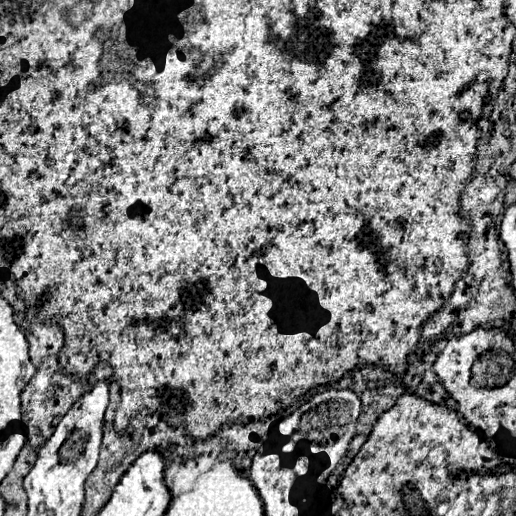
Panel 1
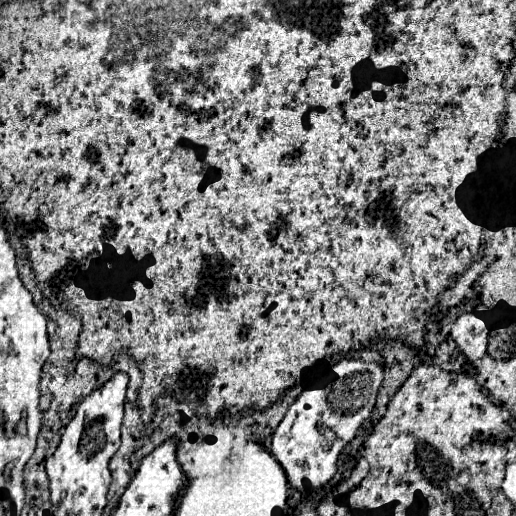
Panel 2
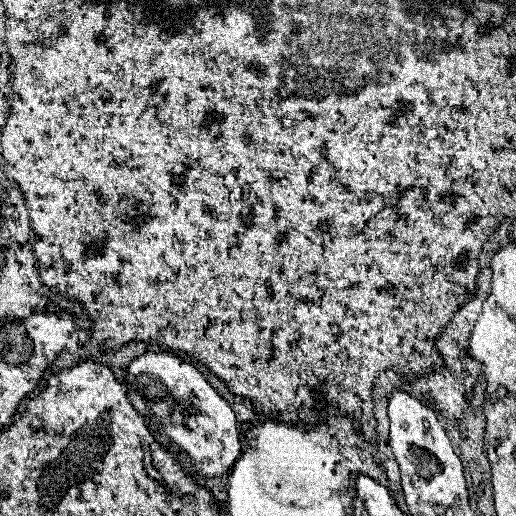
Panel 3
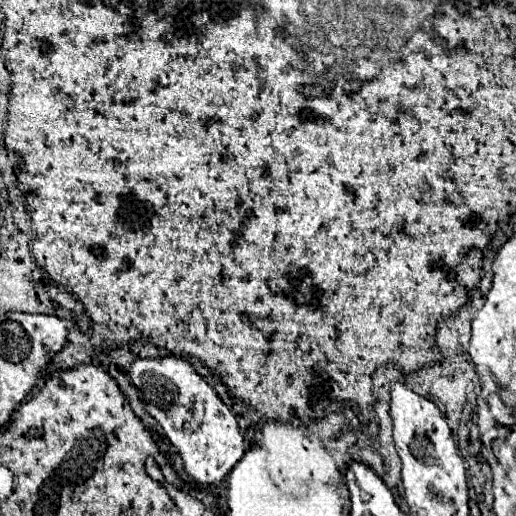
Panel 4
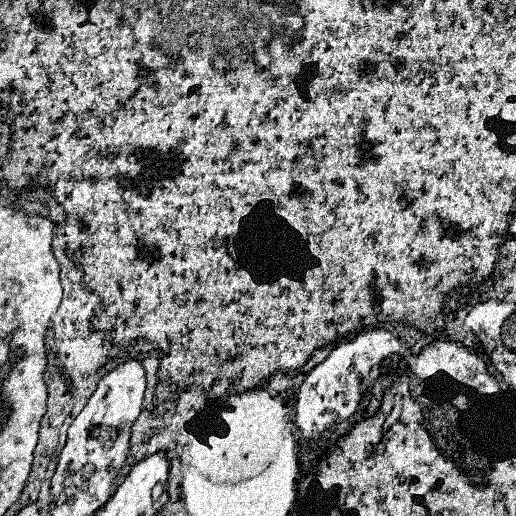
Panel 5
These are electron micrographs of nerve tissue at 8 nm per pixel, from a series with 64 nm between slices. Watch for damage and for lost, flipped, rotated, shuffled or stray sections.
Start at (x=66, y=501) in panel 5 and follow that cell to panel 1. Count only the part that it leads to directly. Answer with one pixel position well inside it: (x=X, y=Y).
(x=55, y=485)

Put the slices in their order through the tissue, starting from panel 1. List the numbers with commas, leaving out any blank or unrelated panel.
1, 2, 4, 3, 5

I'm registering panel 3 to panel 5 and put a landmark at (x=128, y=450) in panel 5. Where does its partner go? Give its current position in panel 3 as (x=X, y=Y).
(x=400, y=487)

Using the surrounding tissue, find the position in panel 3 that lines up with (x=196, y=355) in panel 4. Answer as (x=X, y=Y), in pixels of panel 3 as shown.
(x=196, y=355)

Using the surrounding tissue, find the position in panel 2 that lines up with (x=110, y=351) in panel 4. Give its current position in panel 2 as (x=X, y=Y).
(x=405, y=351)

